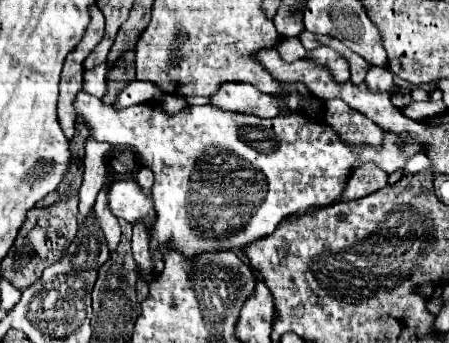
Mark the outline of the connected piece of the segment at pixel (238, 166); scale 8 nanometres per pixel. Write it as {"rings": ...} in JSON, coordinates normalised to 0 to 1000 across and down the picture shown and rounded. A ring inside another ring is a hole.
{"rings":[[[194,268],[167,280],[163,315],[167,332],[185,344],[203,402],[256,431],[292,431],[310,455],[310,472],[332,484],[345,507],[336,560],[350,636],[332,711],[341,799],[363,787],[359,717],[390,723],[412,752],[434,752],[452,735],[541,729],[568,700],[599,688],[621,641],[644,624],[675,624],[688,601],[733,601],[751,589],[777,501],[795,490],[795,478],[831,466],[871,507],[898,490],[915,449],[938,443],[933,414],[915,397],[895,399],[862,382],[840,455],[795,455],[733,364],[693,356],[670,332],[577,344],[497,327],[470,309],[416,309],[376,338],[354,303],[252,315]],[[457,461],[483,461],[483,484],[465,478],[461,490]],[[474,496],[492,501],[492,531],[439,525],[439,501]]]}

